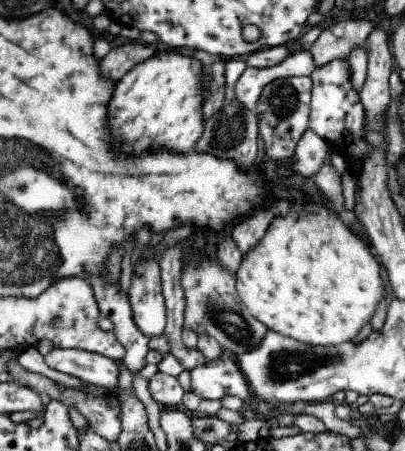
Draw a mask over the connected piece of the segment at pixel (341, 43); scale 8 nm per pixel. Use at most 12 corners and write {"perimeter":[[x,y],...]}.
{"perimeter":[[341,21],[310,47],[317,67],[348,59],[377,29],[370,21]]}

